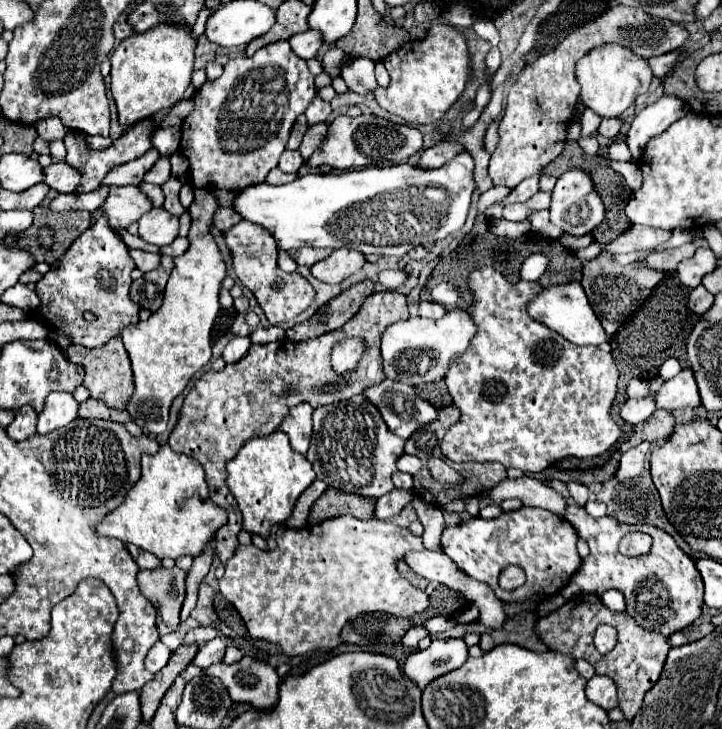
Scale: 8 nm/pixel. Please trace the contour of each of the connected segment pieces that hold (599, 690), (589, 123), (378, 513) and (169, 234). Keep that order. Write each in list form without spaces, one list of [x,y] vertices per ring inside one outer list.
[[[594,675],[588,685],[586,685],[586,697],[596,703],[598,707],[602,707],[604,711],[610,711],[618,705],[618,697],[616,697],[616,685],[614,681],[610,681],[608,677],[602,675]]]
[[[586,109],[584,113],[582,113],[582,137],[588,137],[592,131],[596,131],[598,129],[598,125],[600,125],[600,115],[596,115],[594,111],[590,111],[590,109]]]
[[[394,489],[382,497],[376,499],[376,509],[374,509],[374,517],[376,519],[392,519],[394,515],[398,515],[402,511],[402,507],[406,503],[410,503],[412,499],[412,491],[404,491],[404,489]]]
[[[154,207],[138,219],[138,233],[146,243],[154,243],[158,247],[170,245],[178,237],[178,217],[168,213],[164,207]]]

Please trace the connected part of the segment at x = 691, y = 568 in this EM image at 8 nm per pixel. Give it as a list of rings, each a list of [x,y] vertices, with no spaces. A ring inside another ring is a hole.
[[[568,505],[566,519],[572,523],[576,533],[584,537],[590,545],[590,555],[582,559],[582,565],[572,575],[570,583],[562,589],[562,595],[570,599],[578,593],[598,593],[602,595],[608,589],[620,589],[626,597],[628,615],[644,629],[656,631],[664,637],[692,625],[704,605],[704,585],[702,577],[698,577],[698,569],[694,561],[676,545],[676,541],[650,525],[626,525],[618,523],[614,517],[590,517],[584,507]],[[642,531],[652,537],[652,549],[640,557],[624,557],[618,551],[618,543],[626,533]]]

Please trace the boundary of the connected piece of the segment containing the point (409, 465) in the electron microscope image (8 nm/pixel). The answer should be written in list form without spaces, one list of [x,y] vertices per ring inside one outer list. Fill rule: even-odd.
[[[402,455],[402,457],[398,459],[398,469],[400,469],[400,471],[406,471],[406,473],[410,473],[410,475],[418,473],[420,467],[422,467],[422,463],[420,463],[420,459],[414,457],[414,455]]]

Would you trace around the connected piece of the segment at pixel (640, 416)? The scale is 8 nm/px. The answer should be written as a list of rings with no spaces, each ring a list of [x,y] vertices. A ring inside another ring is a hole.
[[[628,399],[620,409],[620,417],[632,425],[646,421],[652,413],[654,413],[654,401],[650,399]]]

